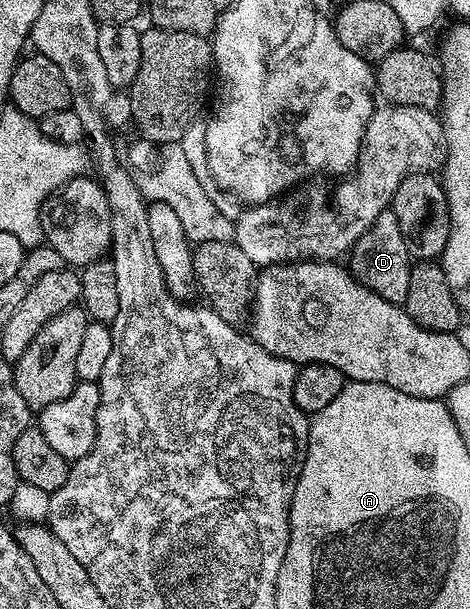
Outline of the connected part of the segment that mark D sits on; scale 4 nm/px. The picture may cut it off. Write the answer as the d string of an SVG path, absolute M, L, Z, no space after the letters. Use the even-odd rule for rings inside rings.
M387 208L371 223L371 227L357 241L351 250L353 262L347 268L361 284L366 285L375 295L387 299L393 305L404 306L407 291L411 287L411 271L414 262L409 255L409 241L399 227L392 208Z

